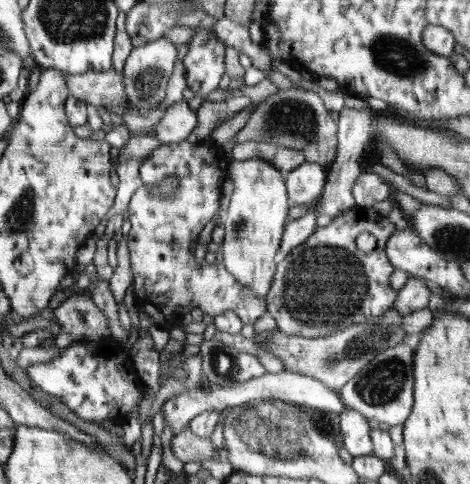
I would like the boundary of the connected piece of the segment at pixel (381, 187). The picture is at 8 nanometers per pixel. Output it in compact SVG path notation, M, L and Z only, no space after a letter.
M362 173L352 185L355 204L370 208L380 200L392 198L395 189L375 173Z

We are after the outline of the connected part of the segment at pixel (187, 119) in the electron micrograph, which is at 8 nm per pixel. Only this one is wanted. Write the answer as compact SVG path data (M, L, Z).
M186 99L174 102L168 106L164 116L158 122L156 138L161 145L187 141L188 136L198 126L197 112L191 110Z

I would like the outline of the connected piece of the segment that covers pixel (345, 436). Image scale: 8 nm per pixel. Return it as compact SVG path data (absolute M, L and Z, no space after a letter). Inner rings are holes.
M345 407L340 414L342 445L356 458L373 454L368 419L357 410Z

